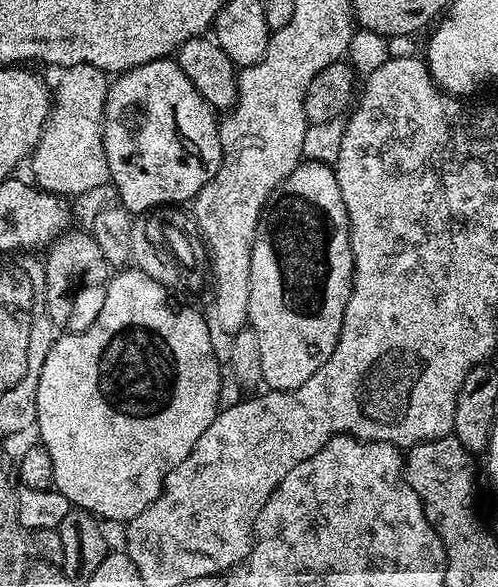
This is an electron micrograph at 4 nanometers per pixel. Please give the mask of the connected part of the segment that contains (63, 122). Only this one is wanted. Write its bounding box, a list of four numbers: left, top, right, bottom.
[28,63,110,198]

